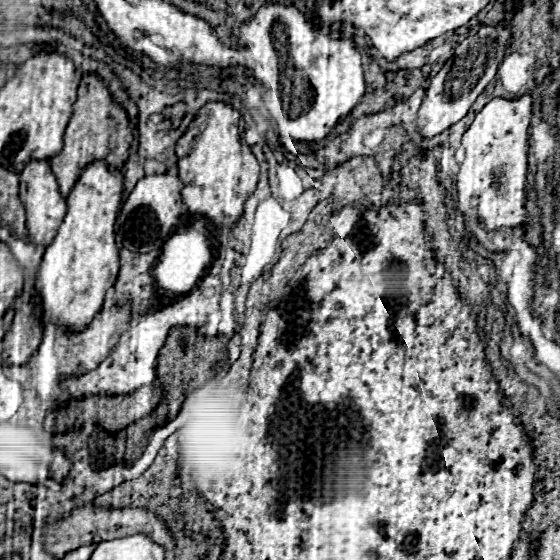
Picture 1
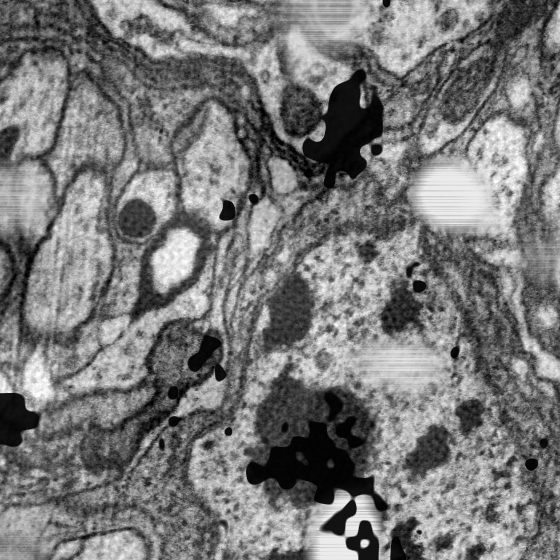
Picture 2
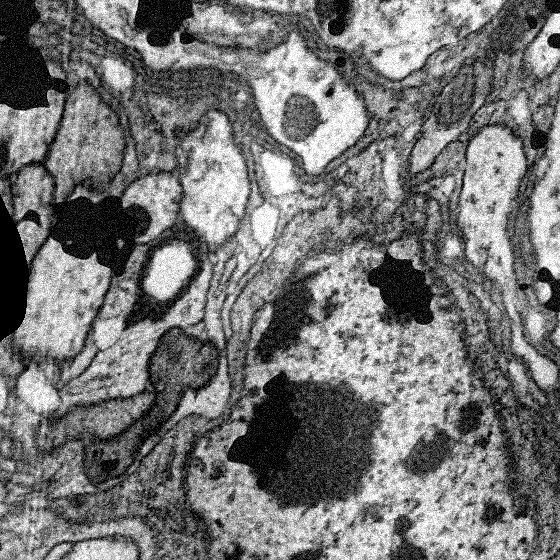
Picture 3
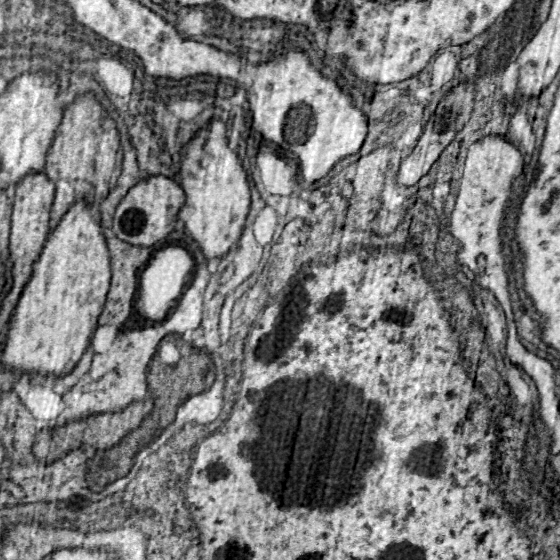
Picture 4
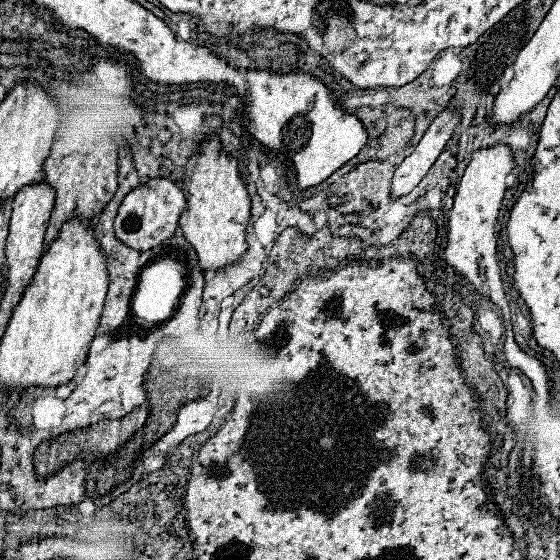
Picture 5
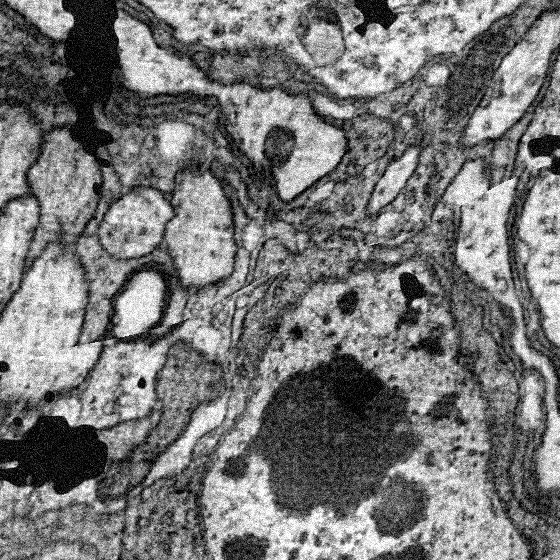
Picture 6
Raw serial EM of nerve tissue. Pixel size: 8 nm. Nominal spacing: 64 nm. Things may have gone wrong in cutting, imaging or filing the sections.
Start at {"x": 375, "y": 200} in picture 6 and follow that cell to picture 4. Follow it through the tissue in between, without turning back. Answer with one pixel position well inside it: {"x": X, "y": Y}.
{"x": 455, "y": 111}

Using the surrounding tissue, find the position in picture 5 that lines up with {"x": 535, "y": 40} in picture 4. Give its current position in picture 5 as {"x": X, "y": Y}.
{"x": 535, "y": 40}

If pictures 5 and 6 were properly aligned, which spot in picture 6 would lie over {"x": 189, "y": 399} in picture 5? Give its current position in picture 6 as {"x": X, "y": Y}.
{"x": 204, "y": 394}

